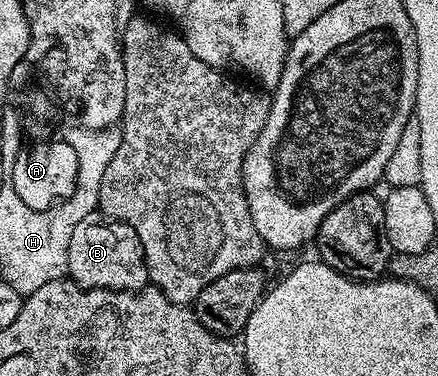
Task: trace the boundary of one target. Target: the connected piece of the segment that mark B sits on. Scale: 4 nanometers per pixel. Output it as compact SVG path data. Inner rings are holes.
M91 218L72 230L72 242L68 242L68 276L81 288L117 292L139 292L150 284L144 250L136 230L109 218Z

